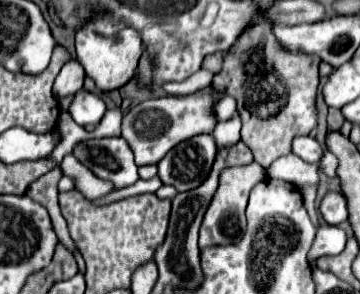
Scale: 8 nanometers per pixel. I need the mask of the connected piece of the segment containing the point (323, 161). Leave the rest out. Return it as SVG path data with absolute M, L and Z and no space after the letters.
M324 152L322 158L320 158L320 162L318 162L318 168L320 168L320 172L324 172L326 176L334 178L334 176L336 176L336 158L330 156L330 152Z

